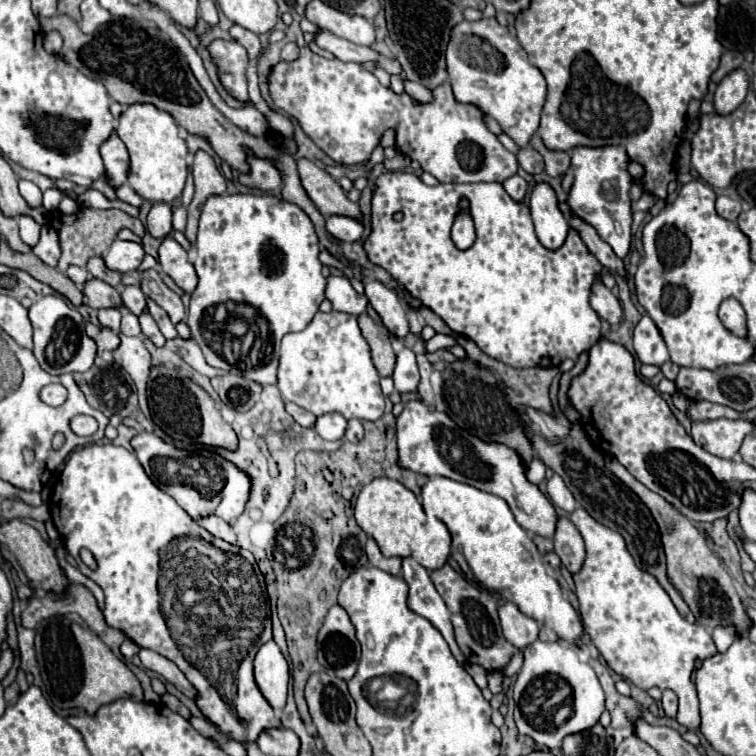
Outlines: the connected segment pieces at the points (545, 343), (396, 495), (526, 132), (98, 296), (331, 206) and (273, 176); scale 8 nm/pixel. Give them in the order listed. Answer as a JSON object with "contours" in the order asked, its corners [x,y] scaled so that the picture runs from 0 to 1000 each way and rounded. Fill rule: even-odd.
{"contours":[[[[521,226],[504,230],[493,246],[491,307],[480,320],[485,341],[509,354],[602,442],[626,450],[644,471],[679,487],[739,484],[747,474],[763,476],[769,466],[795,447],[792,418],[779,405],[784,376],[795,368],[795,349],[776,331],[761,302],[753,304],[742,328],[724,331],[708,310],[700,272],[681,267],[660,241],[562,246],[548,229]],[[612,262],[620,265],[620,283],[631,310],[631,317],[618,331],[607,331],[597,317],[597,299]],[[525,280],[533,280],[533,291],[520,288]]],[[[496,632],[493,638],[488,638],[472,659],[470,688],[483,701],[483,706],[501,720],[507,735],[512,738],[544,735],[565,754],[583,751],[594,738],[597,706],[591,696],[583,688],[565,683],[549,653],[525,635]]],[[[636,24],[631,29],[612,26],[597,42],[591,61],[591,95],[599,124],[612,138],[634,138],[634,143],[652,153],[665,175],[687,193],[697,193],[700,183],[713,169],[713,151],[721,135],[721,103],[708,90],[684,50],[673,45],[655,24]]],[[[118,368],[110,378],[110,392],[115,402],[126,410],[131,407],[147,407],[147,405],[160,405],[160,394],[155,394],[155,384],[128,368]]],[[[406,209],[393,212],[393,225],[398,233],[398,243],[406,254],[406,259],[414,265],[419,278],[433,288],[440,283],[478,288],[475,272],[464,265],[459,265],[456,251],[440,238],[425,220]]],[[[329,209],[332,217],[332,230],[319,230],[316,241],[327,249],[340,249],[348,254],[369,254],[372,249],[372,233],[366,228],[366,222],[356,214],[356,212],[345,212],[345,209]]]]}

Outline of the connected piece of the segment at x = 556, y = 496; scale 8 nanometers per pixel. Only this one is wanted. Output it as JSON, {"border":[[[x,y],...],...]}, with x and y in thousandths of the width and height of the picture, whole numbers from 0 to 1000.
{"border":[[[731,627],[726,635],[724,635],[724,653],[729,659],[729,664],[737,669],[737,672],[745,672],[747,677],[758,677],[763,664],[761,659],[755,656],[755,651],[750,648],[747,638],[742,635],[742,630]]]}

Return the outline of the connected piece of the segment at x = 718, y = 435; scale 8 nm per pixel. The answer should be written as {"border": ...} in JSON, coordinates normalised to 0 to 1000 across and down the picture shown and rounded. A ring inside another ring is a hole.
{"border":[[[940,556],[940,558],[917,558],[914,579],[919,587],[930,590],[935,598],[951,603],[951,606],[970,606],[978,593],[983,579],[999,566],[996,558],[991,556]]]}

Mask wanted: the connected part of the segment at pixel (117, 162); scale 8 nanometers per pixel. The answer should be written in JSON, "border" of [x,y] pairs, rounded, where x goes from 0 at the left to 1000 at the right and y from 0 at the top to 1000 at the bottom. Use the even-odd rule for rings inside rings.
{"border":[[[149,175],[136,190],[134,190],[134,209],[139,214],[142,241],[155,249],[168,241],[168,222],[171,222],[171,204],[165,190],[157,185],[157,180]]]}

